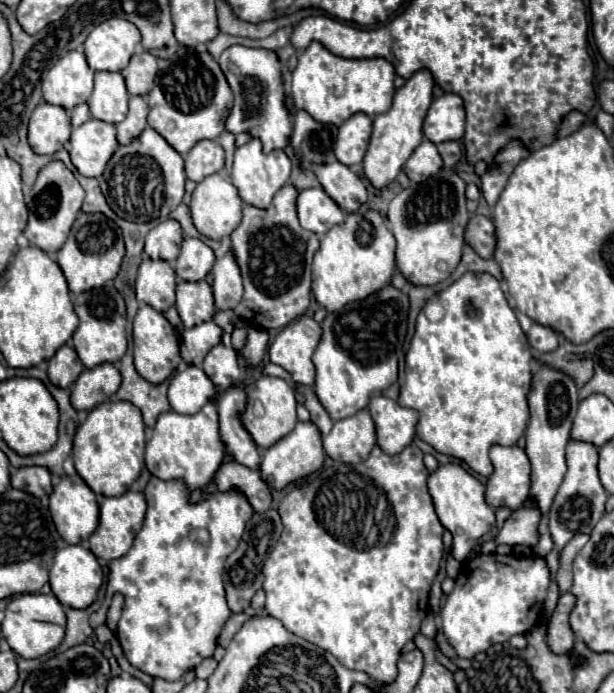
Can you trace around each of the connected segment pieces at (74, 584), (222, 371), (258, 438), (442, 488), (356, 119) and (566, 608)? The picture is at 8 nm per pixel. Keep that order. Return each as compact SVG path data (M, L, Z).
M74 544L56 552L52 568L50 568L50 586L52 586L54 596L62 604L72 606L72 608L88 608L96 600L102 582L104 582L104 572L96 556L86 546Z
M224 344L214 346L202 364L202 370L206 376L218 386L218 388L228 388L230 384L238 382L242 378L242 368L238 366L236 352Z
M274 376L258 378L254 384L248 386L248 408L242 414L242 422L260 448L268 448L276 444L282 436L290 434L298 422L296 396L294 396L292 386L288 386L286 380L274 378Z
M446 464L430 474L428 490L434 500L438 518L442 520L444 528L448 528L454 536L454 544L452 544L454 558L460 562L470 559L468 548L469 552L472 552L476 545L486 540L486 534L492 535L492 526L496 524L494 508L490 508L484 500L484 490L486 490L484 484L478 478L474 478L470 472L466 472L460 464Z
M358 112L350 116L338 128L338 140L334 146L336 158L346 166L360 166L368 148L368 140L372 134L372 118Z
M570 592L562 594L558 600L558 606L554 610L552 622L548 626L548 636L546 636L546 642L554 654L566 654L566 652L570 652L570 648L574 644L574 632L568 624L568 616L570 616L574 604L576 604L576 596Z

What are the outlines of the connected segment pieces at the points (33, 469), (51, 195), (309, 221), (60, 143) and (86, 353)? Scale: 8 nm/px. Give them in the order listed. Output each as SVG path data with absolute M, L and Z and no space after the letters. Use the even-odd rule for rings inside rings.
M24 466L14 470L12 474L12 486L22 488L24 492L30 492L34 496L48 496L52 492L50 472L44 466Z
M60 160L48 162L38 172L38 178L32 190L26 194L26 206L30 210L30 216L28 216L28 226L24 230L24 236L28 238L28 242L32 246L42 248L46 254L54 256L66 242L66 236L80 212L82 200L84 200L84 190L74 178L74 174L64 166L64 162Z
M310 188L298 194L298 218L302 228L324 234L346 218L346 212L322 190Z
M38 104L32 112L28 126L30 148L36 154L54 154L64 148L64 142L70 138L72 126L66 110L54 104Z
M112 282L104 284L102 288L88 290L82 294L72 294L74 310L80 318L80 324L72 336L74 350L78 352L82 364L86 368L94 368L104 362L116 362L126 352L126 306L120 292L114 288Z

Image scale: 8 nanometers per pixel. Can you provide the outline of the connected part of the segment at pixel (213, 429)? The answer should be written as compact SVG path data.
M208 402L200 412L190 416L178 414L174 410L158 416L154 434L146 444L146 468L150 470L152 476L160 480L182 478L190 490L196 490L204 488L210 482L210 478L220 468L224 454L226 446L220 438L218 410L214 402Z

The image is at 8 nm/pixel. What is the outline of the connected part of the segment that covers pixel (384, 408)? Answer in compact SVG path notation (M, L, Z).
M376 394L372 396L368 410L376 424L378 446L386 454L398 454L406 448L416 436L418 412L412 408L402 408L398 402Z

